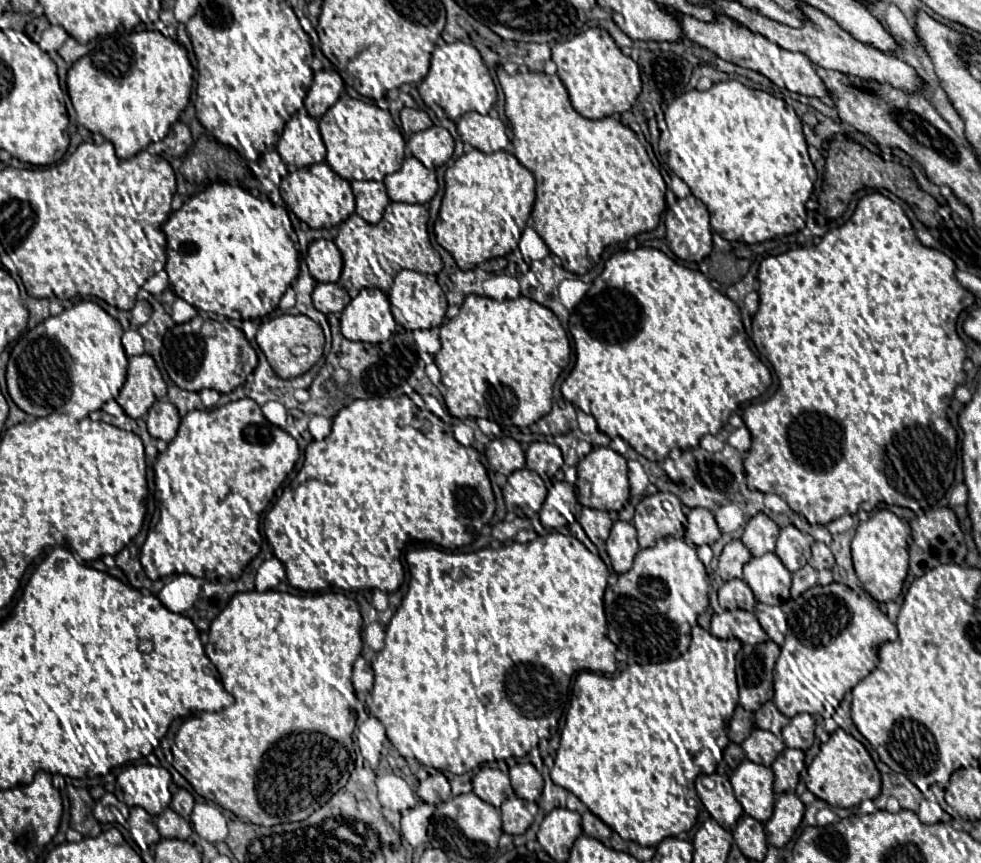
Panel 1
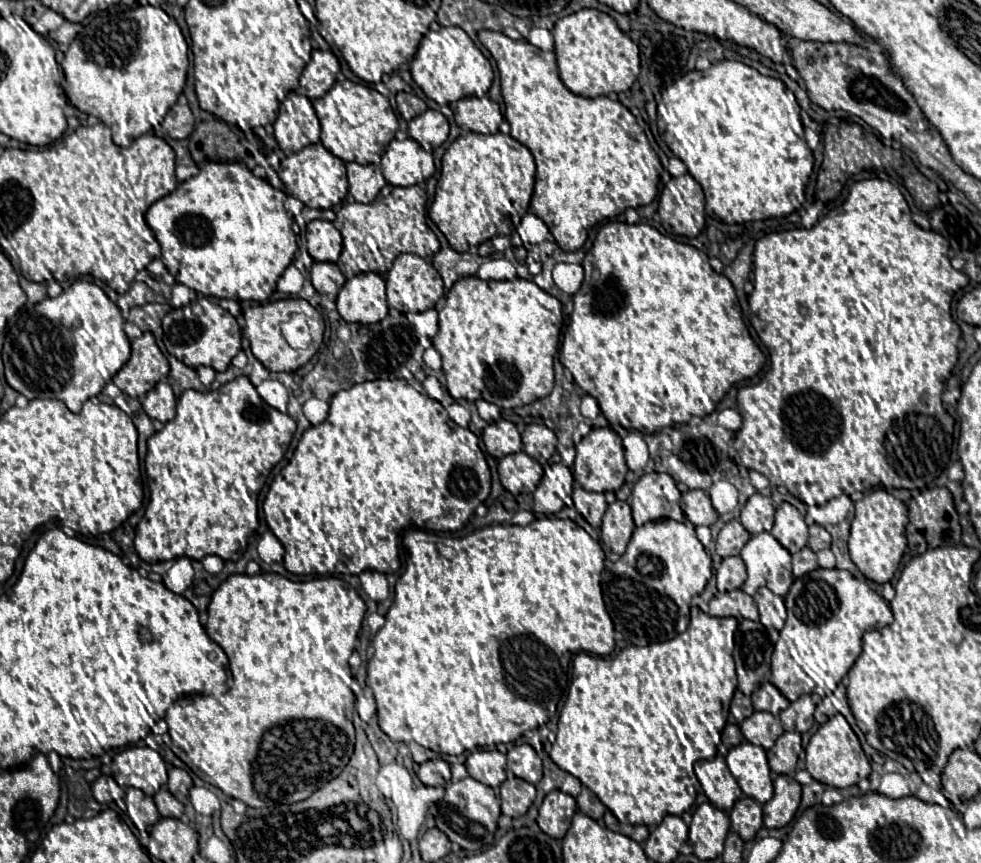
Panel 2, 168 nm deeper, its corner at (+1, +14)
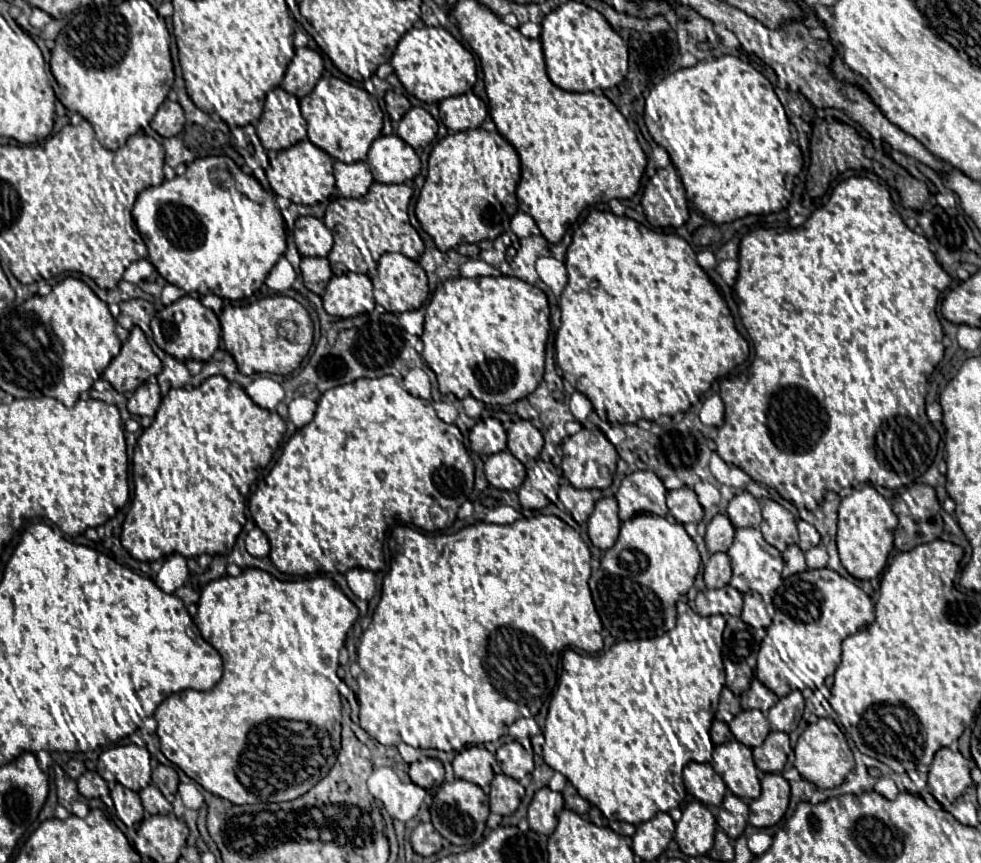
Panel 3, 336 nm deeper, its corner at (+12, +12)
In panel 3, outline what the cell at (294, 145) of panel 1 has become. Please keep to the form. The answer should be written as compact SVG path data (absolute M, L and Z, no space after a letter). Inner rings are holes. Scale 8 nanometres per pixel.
M283 88L267 94L263 116L259 118L257 136L267 150L285 150L307 138L307 122L301 116L299 100Z

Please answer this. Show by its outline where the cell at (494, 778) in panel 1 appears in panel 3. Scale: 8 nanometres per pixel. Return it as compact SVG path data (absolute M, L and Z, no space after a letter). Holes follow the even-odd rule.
M471 746L455 756L453 770L455 770L457 778L473 782L473 784L481 786L483 790L487 790L487 786L491 784L491 780L495 776L495 764L497 764L497 760L489 750Z

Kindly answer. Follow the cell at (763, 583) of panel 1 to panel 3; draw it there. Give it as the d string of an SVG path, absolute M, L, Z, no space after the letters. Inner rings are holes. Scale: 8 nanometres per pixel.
M743 528L735 532L735 542L729 548L729 558L733 566L733 576L731 576L731 586L737 588L741 594L755 590L763 596L765 602L771 602L773 594L781 586L781 570L783 570L783 558L777 548L767 544L761 536L761 530L757 528Z

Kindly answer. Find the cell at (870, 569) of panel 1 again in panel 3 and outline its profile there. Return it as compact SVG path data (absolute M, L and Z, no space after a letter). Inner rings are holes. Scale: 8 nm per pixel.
M863 486L861 490L855 490L853 494L841 500L837 548L841 564L853 578L873 580L881 574L881 570L887 564L889 552L893 548L895 526L897 526L897 516L893 514L891 504L873 486Z

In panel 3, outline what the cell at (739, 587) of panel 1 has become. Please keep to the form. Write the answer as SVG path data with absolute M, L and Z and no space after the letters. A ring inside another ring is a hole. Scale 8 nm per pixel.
M711 554L711 560L705 566L705 584L707 588L723 588L731 580L731 558L727 554Z

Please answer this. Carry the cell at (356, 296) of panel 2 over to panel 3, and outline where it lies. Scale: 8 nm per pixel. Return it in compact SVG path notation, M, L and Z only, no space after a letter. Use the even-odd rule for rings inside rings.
M347 272L333 276L323 292L325 312L337 318L353 318L359 314L373 312L373 284L365 274Z

